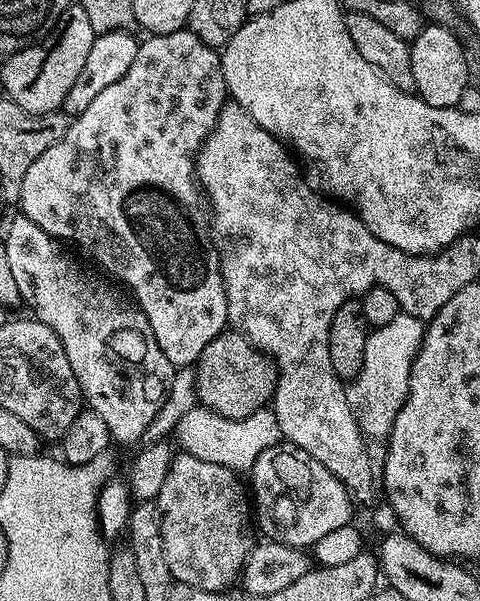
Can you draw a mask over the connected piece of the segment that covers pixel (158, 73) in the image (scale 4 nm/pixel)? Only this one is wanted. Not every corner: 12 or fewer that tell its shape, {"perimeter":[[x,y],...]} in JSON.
{"perimeter":[[139,41],[18,208],[131,288],[194,366],[228,328],[195,158],[229,94]]}

